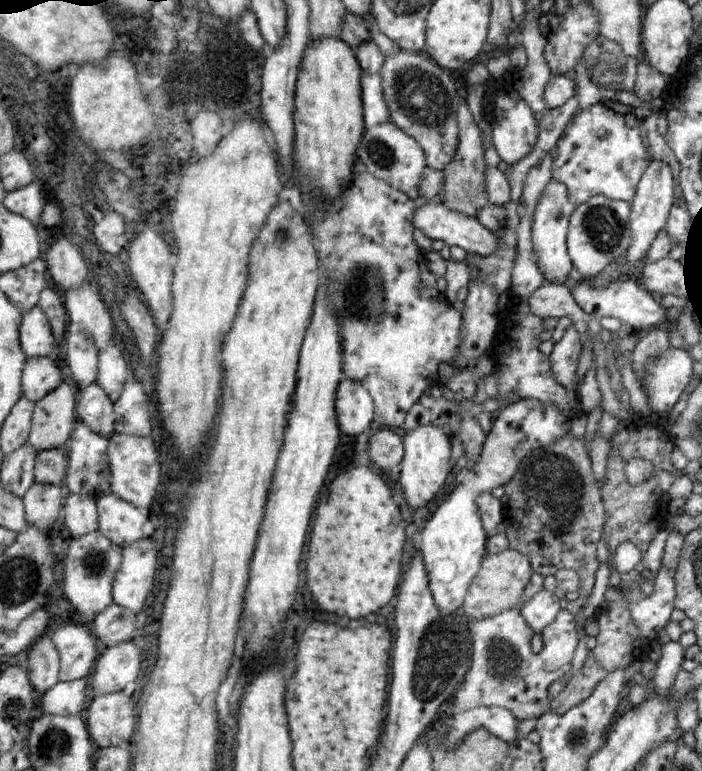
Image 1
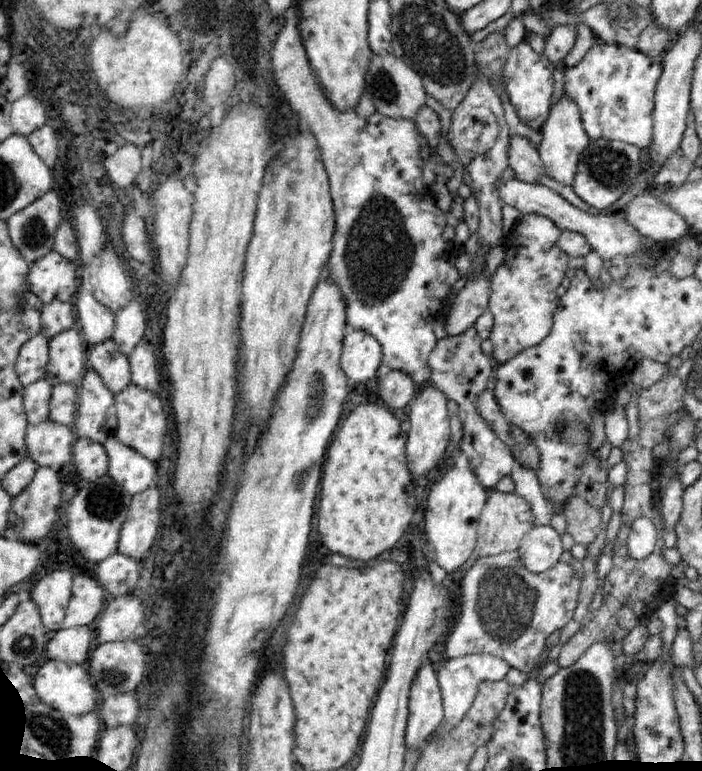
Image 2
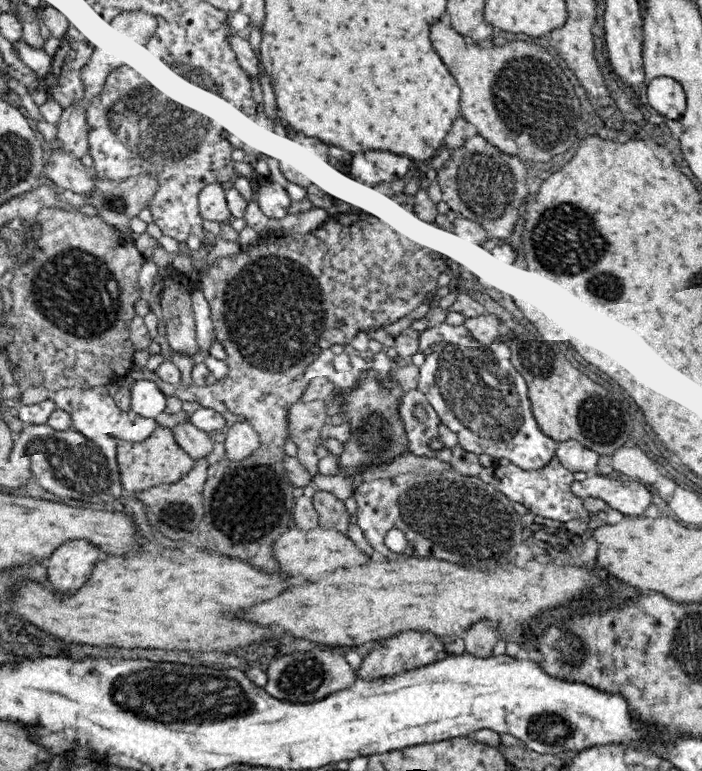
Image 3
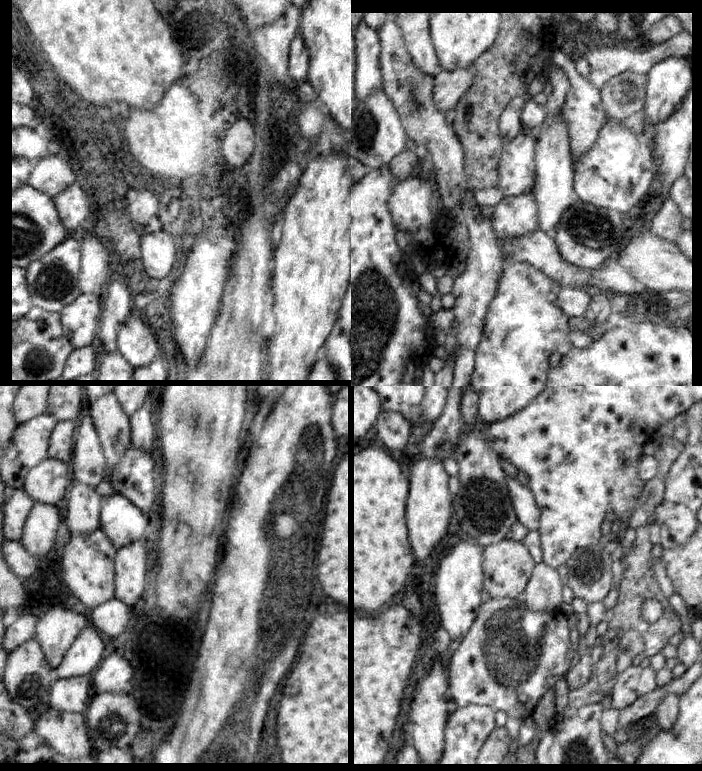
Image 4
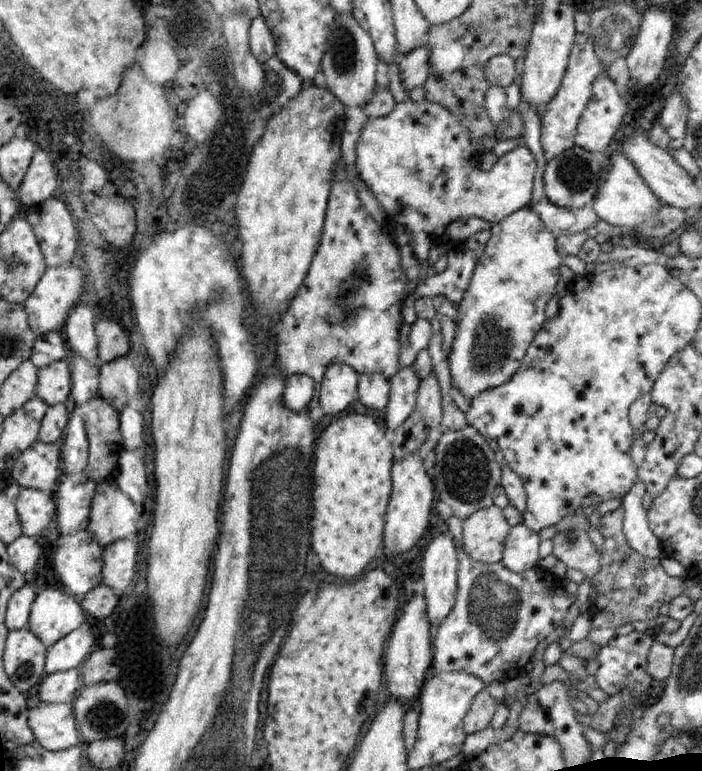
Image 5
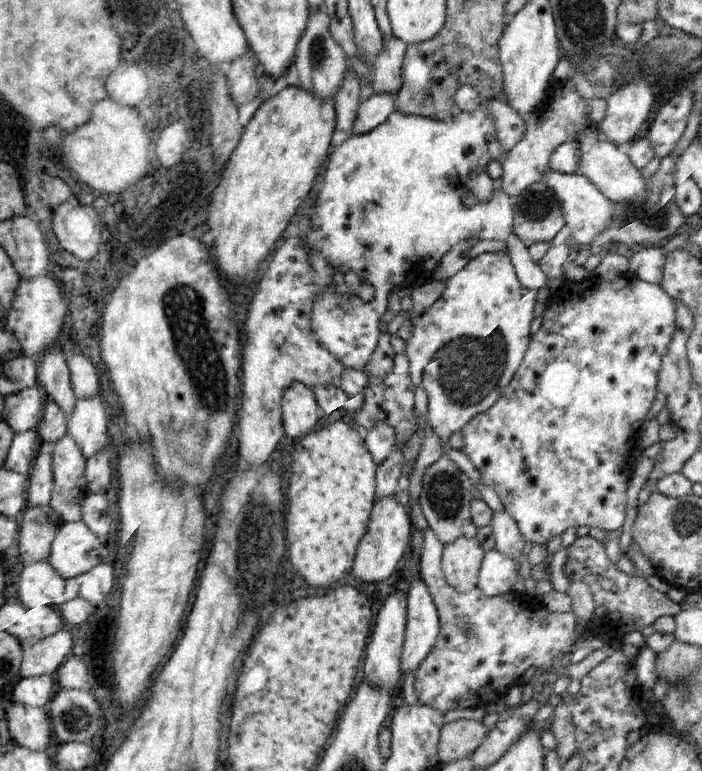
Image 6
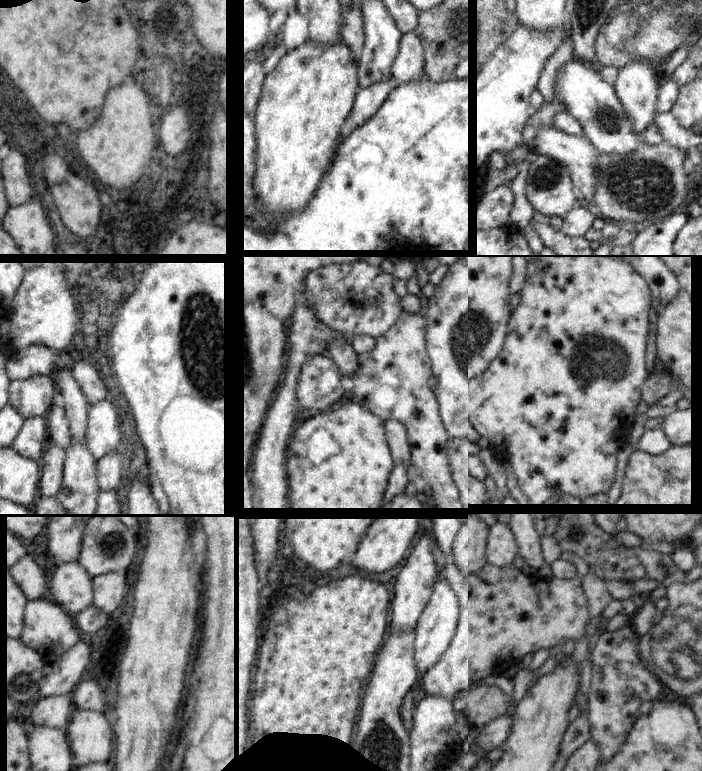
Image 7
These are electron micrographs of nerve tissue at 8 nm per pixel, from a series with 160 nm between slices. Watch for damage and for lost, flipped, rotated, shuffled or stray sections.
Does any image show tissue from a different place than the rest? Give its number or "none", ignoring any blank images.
3

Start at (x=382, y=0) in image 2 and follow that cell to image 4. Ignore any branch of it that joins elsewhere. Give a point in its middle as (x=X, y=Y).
(x=367, y=75)

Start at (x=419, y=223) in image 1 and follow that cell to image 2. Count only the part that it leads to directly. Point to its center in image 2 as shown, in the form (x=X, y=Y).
(x=610, y=236)

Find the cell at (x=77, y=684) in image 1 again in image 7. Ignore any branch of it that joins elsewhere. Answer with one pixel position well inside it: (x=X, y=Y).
(x=55, y=712)

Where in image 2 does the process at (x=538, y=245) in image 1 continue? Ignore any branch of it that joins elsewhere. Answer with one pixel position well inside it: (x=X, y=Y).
(x=564, y=138)

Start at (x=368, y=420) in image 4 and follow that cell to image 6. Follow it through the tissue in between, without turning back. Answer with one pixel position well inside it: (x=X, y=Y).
(x=300, y=409)

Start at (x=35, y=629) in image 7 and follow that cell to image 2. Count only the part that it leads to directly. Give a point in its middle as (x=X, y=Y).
(x=52, y=595)

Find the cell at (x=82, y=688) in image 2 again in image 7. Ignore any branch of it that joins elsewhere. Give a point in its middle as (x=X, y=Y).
(x=50, y=756)

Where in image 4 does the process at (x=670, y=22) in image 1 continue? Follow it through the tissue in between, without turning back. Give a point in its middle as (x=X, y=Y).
(x=670, y=81)

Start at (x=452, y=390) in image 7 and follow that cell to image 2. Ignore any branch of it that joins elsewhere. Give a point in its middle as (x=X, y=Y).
(x=523, y=301)

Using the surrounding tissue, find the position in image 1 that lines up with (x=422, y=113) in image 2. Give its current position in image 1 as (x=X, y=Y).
(x=405, y=171)

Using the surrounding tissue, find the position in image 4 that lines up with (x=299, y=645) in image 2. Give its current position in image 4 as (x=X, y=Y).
(x=302, y=693)

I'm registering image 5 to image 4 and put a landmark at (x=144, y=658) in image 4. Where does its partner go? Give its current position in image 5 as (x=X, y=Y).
(x=142, y=638)

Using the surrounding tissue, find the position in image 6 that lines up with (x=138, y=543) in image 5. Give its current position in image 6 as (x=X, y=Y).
(x=123, y=554)

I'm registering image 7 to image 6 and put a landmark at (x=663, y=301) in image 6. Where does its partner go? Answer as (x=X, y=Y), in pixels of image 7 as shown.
(x=650, y=274)

